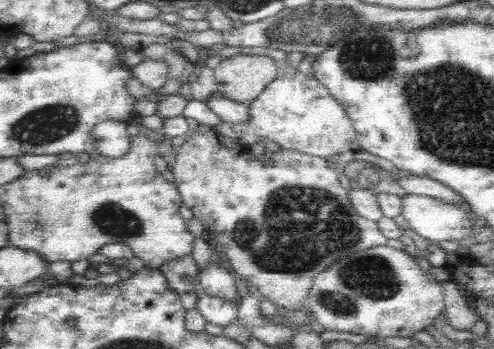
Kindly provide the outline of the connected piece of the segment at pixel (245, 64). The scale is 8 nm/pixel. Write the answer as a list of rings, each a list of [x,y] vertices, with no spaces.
[[[242,55],[224,59],[213,70],[221,98],[250,106],[276,79],[278,65],[266,55]]]

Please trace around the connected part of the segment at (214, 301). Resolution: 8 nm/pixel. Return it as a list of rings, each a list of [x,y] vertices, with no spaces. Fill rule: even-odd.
[[[203,294],[199,297],[195,309],[206,319],[206,322],[213,322],[218,326],[228,326],[233,321],[237,321],[241,297],[238,300],[226,300]]]

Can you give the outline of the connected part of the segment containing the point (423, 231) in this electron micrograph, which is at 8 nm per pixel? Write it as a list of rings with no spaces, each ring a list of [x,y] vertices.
[[[420,194],[402,196],[400,215],[408,223],[408,228],[437,244],[442,240],[462,240],[478,230],[476,220],[466,211],[454,204]]]

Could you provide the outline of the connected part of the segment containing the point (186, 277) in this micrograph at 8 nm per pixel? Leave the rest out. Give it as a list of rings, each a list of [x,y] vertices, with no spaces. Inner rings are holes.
[[[191,254],[170,258],[159,268],[166,277],[168,286],[178,294],[197,291],[198,265]]]

